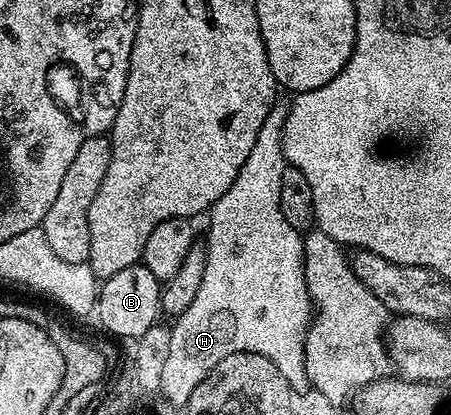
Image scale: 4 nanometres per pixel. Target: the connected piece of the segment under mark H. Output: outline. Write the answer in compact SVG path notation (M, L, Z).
M275 102L232 189L208 212L210 228L204 236L208 265L204 265L200 290L170 327L164 370L171 399L186 399L190 388L209 378L212 369L232 353L260 353L284 373L290 387L307 386L306 335L315 310L306 284L303 236L284 221L280 209L280 177L288 166L282 138L289 112L285 102Z

